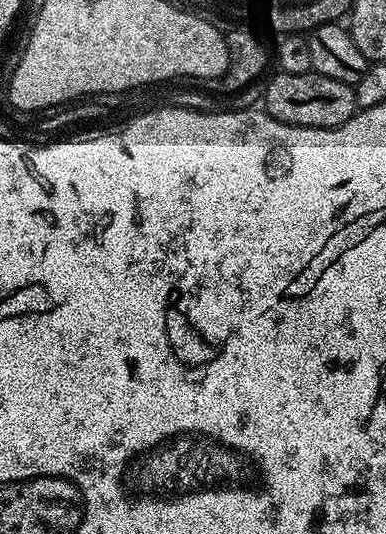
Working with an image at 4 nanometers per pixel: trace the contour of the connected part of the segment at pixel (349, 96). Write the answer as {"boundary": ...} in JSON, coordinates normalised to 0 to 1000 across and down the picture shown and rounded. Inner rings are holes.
{"boundary":[[[725,133],[692,157],[692,174],[681,187],[692,215],[733,232],[756,232],[772,240],[870,240],[920,215],[920,167],[873,146],[842,146],[819,135],[749,139]]]}

